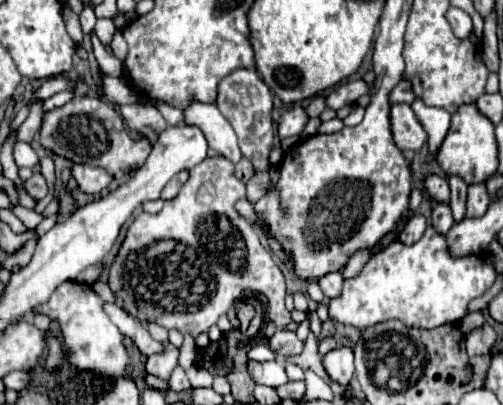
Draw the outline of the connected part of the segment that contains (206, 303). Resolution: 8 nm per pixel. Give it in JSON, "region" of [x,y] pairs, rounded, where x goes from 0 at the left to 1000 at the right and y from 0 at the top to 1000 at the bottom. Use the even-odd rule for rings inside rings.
{"region":[[[447,385],[408,390],[400,405],[392,405],[392,410],[376,425],[380,435],[376,435],[372,454],[360,464],[360,474],[356,474],[344,494],[332,494],[332,499],[328,499],[328,509],[324,509],[324,519],[320,519],[316,528],[280,523],[280,528],[268,538],[268,548],[256,558],[252,588],[249,588],[249,598],[241,602],[241,617],[237,617],[229,647],[225,647],[221,667],[217,667],[217,706],[221,706],[221,716],[225,716],[229,736],[233,736],[233,756],[241,756],[245,765],[252,765],[256,775],[264,775],[268,785],[276,785],[276,790],[284,790],[284,795],[312,795],[312,800],[328,805],[332,815],[352,810],[352,815],[364,820],[364,825],[376,820],[380,830],[392,830],[392,825],[400,825],[400,820],[412,820],[412,815],[431,795],[431,785],[435,785],[439,775],[451,775],[451,765],[459,760],[459,751],[463,751],[487,716],[511,716],[515,726],[527,726],[527,731],[531,731],[531,741],[535,741],[535,790],[539,790],[551,810],[567,810],[567,805],[579,795],[579,775],[575,775],[575,765],[567,760],[567,716],[571,716],[571,706],[567,706],[567,681],[563,681],[563,672],[555,667],[555,657],[543,647],[543,632],[523,612],[523,602],[519,602],[511,573],[503,568],[503,558],[467,519],[467,499],[479,494],[479,489],[487,489],[487,454],[467,435],[467,420],[463,420],[463,415],[467,415],[463,400],[459,400],[459,395],[447,395]],[[320,593],[348,593],[348,598],[368,602],[368,607],[300,607],[300,602],[320,598]]]}

